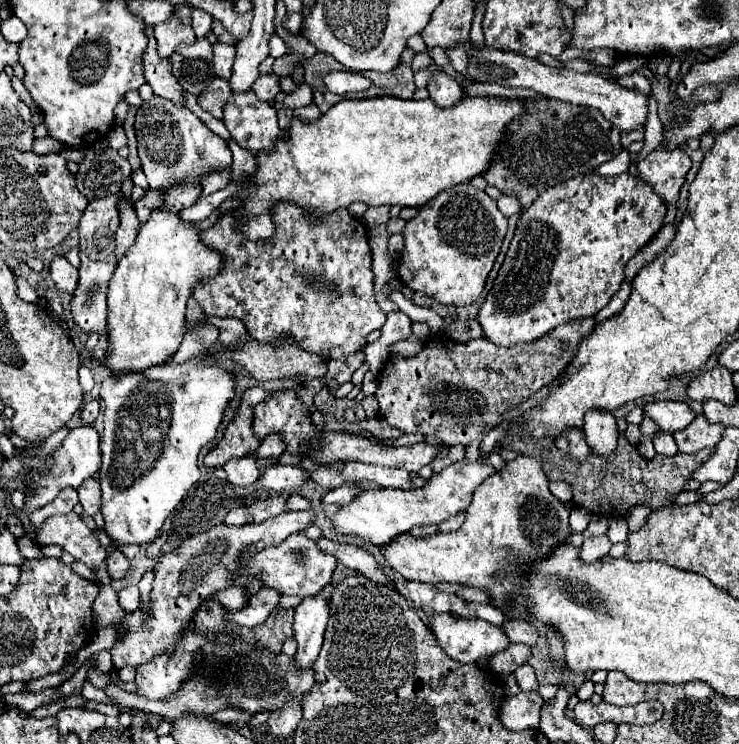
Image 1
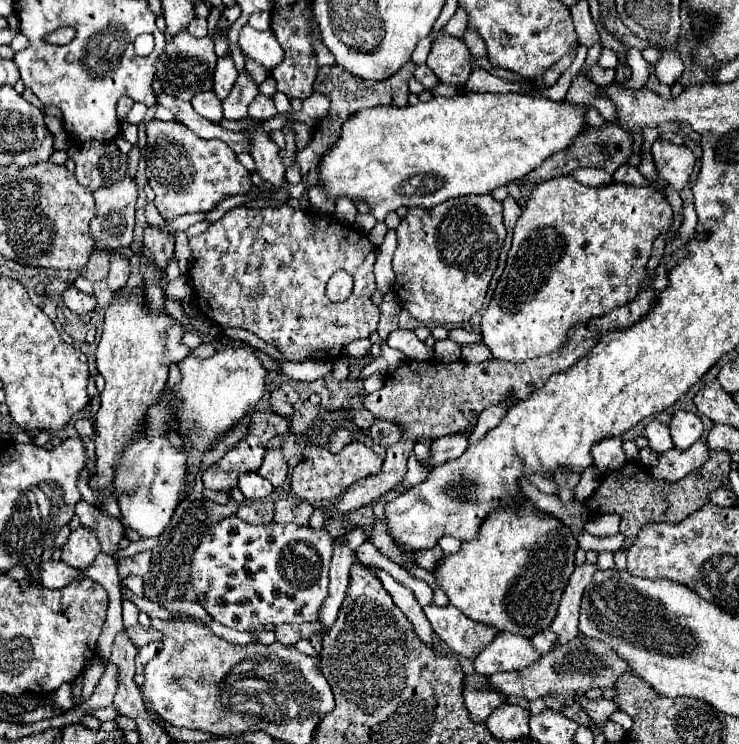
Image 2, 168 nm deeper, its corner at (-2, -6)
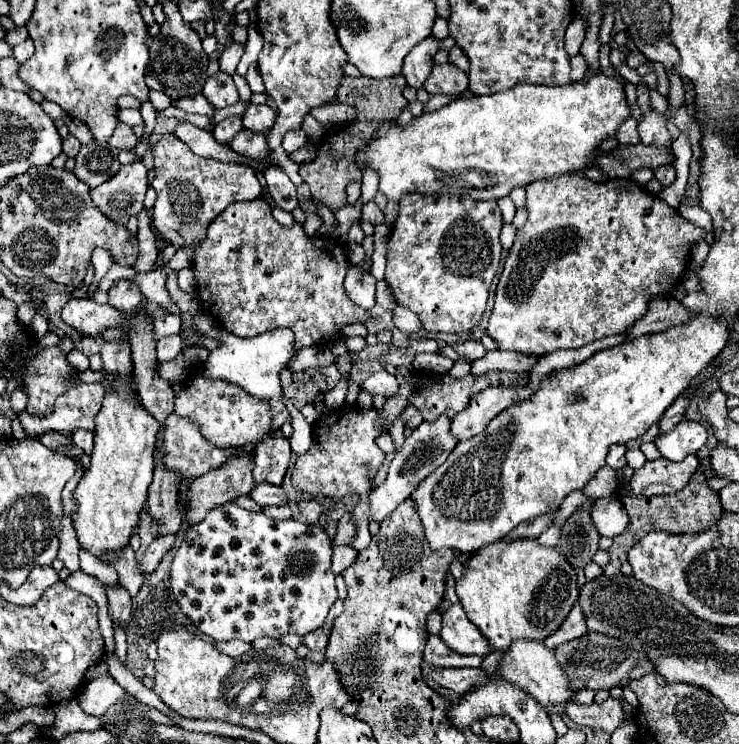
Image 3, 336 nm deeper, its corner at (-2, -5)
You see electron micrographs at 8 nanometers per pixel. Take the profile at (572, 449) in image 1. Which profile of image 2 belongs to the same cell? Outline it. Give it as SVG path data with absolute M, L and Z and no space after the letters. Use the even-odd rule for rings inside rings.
M560 467L560 471L554 473L554 481L556 481L558 487L560 487L558 499L560 499L562 503L572 501L572 489L578 485L580 477L582 477L580 473L576 473L576 471L566 471L566 467Z

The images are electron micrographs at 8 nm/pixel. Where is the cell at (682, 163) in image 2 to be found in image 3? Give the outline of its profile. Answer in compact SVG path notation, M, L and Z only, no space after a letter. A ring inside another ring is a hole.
M648 112L642 114L642 118L638 120L638 132L642 138L642 144L650 146L650 144L658 144L658 146L670 146L670 134L666 128L666 116L658 114L658 112Z

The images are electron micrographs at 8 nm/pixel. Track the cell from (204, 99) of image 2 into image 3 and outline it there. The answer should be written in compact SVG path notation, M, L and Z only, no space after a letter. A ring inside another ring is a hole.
M202 94L180 98L174 102L174 106L184 112L196 112L196 114L206 114L206 116L210 116L214 112L214 108L208 104L208 100Z

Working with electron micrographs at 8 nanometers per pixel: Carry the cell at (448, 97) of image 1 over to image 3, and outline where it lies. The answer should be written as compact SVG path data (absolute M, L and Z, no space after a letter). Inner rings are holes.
M434 36L424 38L424 42L420 42L416 48L410 50L410 54L404 60L404 68L402 68L402 76L406 78L408 86L414 88L422 88L422 84L426 82L426 78L432 72L434 66L434 56L438 50L446 50L456 45L453 38L447 37L444 40L436 40Z

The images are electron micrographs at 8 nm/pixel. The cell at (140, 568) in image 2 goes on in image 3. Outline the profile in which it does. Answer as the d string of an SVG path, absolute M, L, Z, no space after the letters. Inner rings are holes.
M168 534L168 536L160 536L160 538L156 538L156 540L146 548L144 558L142 558L142 564L144 564L146 572L154 572L154 570L158 568L160 560L162 560L164 554L174 546L174 542L176 542L176 536Z

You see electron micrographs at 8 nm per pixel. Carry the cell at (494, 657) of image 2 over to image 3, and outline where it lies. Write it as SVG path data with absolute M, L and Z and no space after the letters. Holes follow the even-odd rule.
M518 640L508 648L502 662L504 664L500 664L500 670L502 670L504 678L518 684L524 690L528 690L542 706L560 706L560 704L574 702L576 690L570 688L570 678L564 674L560 664L556 662L554 650L546 648L544 644Z

